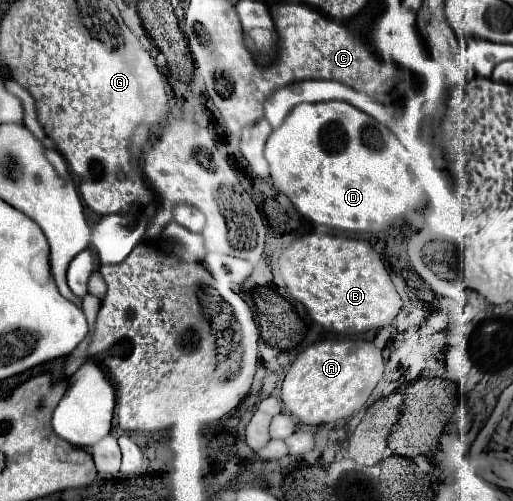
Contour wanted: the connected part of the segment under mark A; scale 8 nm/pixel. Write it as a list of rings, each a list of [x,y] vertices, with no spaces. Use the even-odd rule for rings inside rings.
[[[323,338],[307,346],[295,362],[289,366],[281,386],[281,402],[285,410],[301,424],[329,424],[343,418],[351,418],[357,412],[383,378],[381,350],[367,340],[349,338]]]

